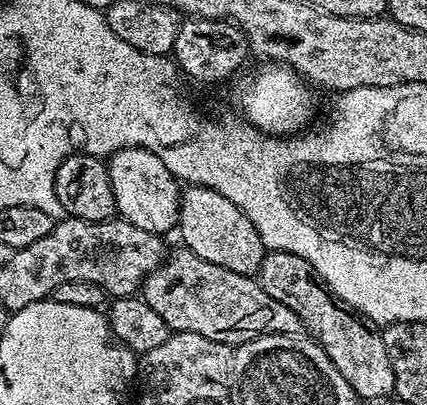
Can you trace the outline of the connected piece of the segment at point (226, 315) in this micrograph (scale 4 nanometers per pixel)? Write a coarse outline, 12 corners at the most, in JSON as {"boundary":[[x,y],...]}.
{"boundary":[[190,249],[139,296],[175,333],[234,347],[302,332],[260,280]]}

